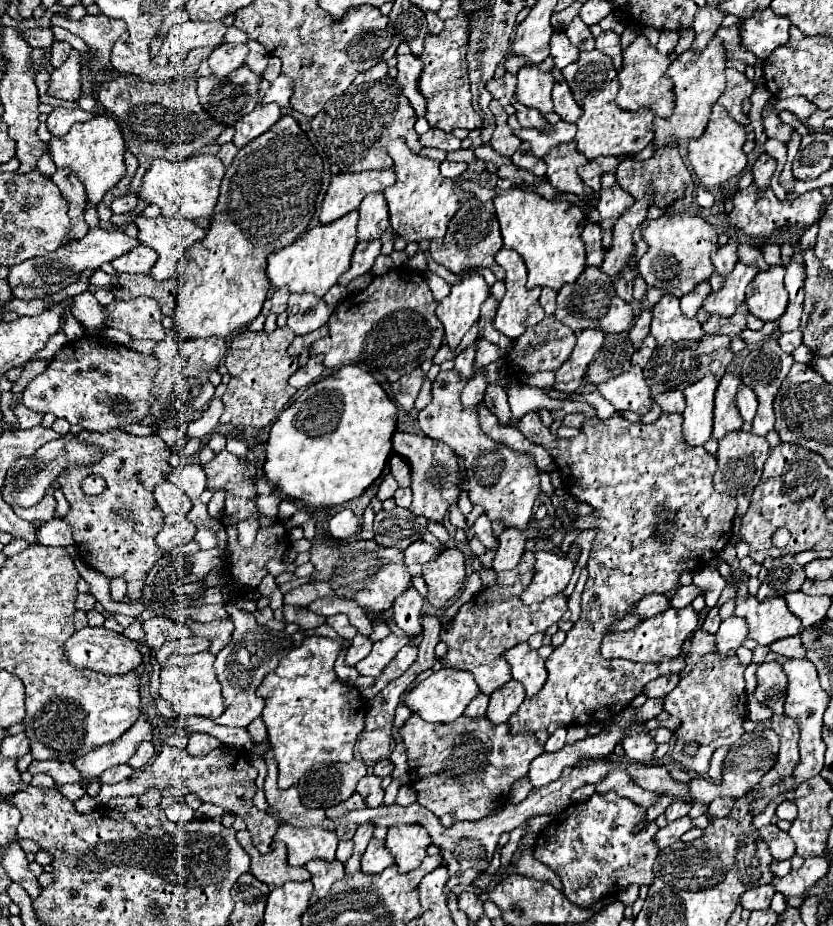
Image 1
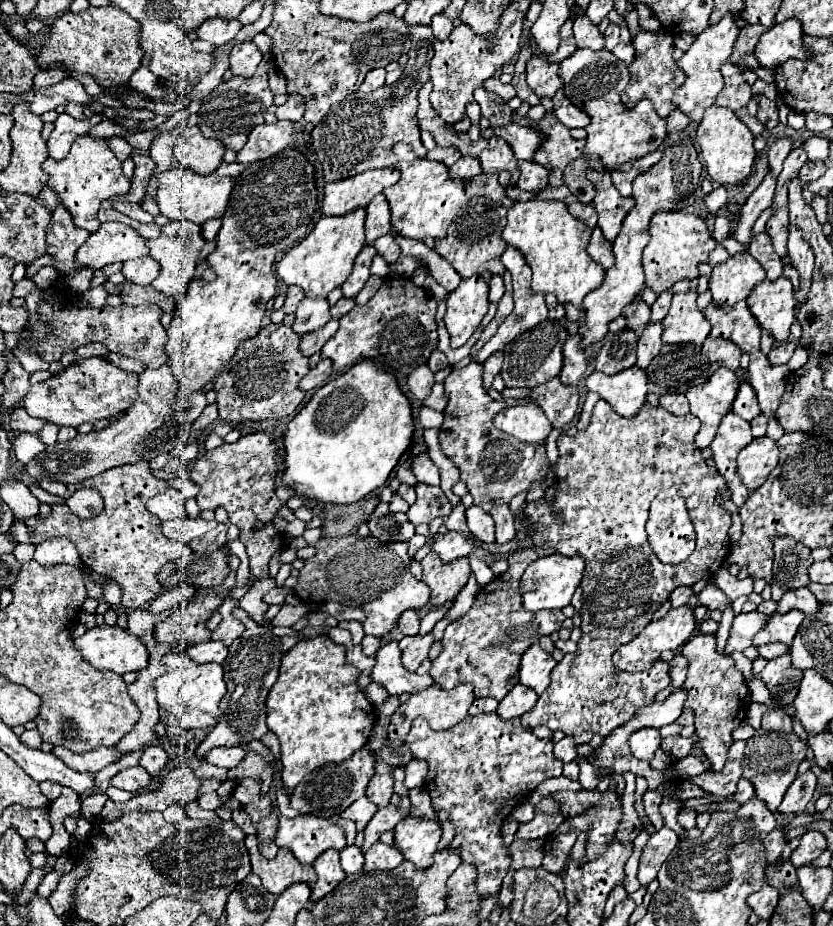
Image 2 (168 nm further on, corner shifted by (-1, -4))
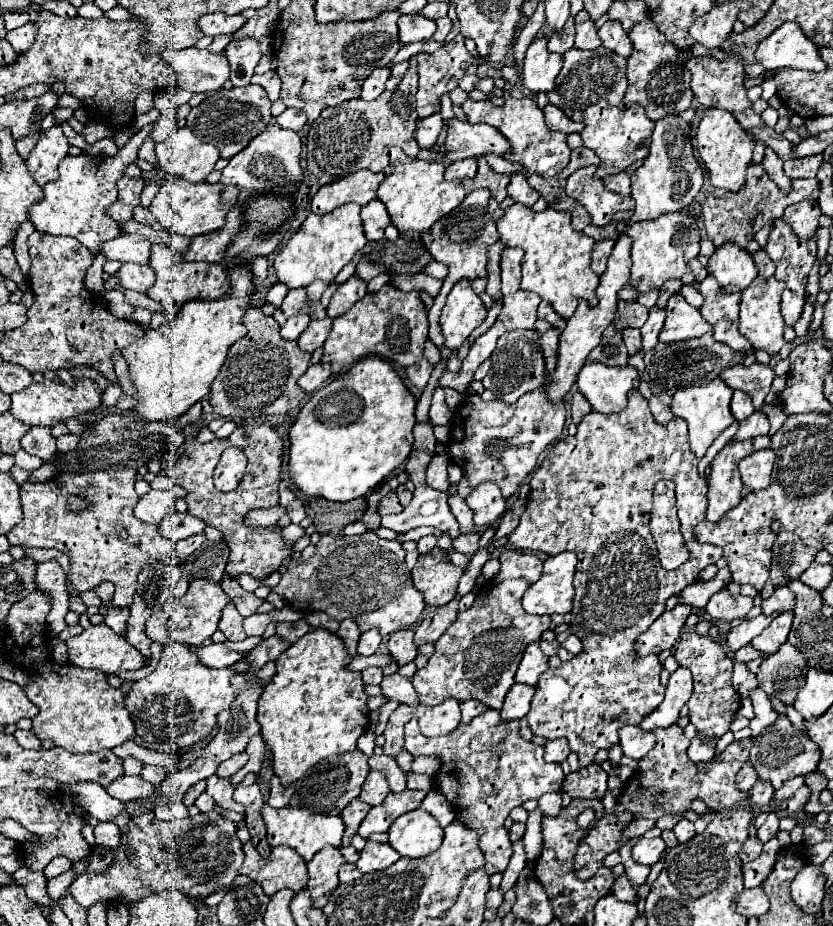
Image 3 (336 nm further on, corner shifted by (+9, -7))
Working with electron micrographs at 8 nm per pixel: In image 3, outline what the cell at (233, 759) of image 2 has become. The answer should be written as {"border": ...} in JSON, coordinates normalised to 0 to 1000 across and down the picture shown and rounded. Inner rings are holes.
{"border":[[[285,813],[285,815],[280,815],[280,817],[275,817],[273,822],[268,822],[265,826],[263,826],[263,830],[261,830],[261,837],[263,839],[268,839],[268,841],[275,841],[277,837],[282,837],[294,824],[299,822],[299,815],[297,813]]]}

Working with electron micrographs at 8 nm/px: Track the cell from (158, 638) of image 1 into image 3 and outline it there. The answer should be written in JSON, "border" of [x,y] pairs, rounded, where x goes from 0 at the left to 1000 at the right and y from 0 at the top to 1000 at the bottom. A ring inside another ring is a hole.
{"border":[[[229,623],[224,640],[215,647],[200,649],[191,662],[179,666],[179,671],[174,673],[174,684],[181,692],[196,694],[196,697],[200,692],[217,692],[224,697],[241,699],[244,692],[251,690],[261,681],[265,662],[275,649],[277,647],[268,640],[263,630],[251,627],[251,625],[241,625],[241,623]]]}

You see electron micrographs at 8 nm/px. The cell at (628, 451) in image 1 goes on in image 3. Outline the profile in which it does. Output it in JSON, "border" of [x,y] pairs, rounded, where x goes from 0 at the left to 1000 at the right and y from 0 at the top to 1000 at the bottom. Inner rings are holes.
{"border":[[[758,420],[755,422],[755,429],[753,429],[753,440],[745,444],[745,446],[736,446],[736,448],[724,448],[724,446],[717,446],[717,444],[709,444],[707,448],[700,450],[700,455],[693,459],[693,468],[688,472],[678,472],[673,476],[669,476],[659,491],[652,496],[652,500],[647,502],[647,509],[642,509],[637,513],[637,532],[635,532],[635,539],[633,539],[633,545],[630,545],[630,552],[625,556],[625,563],[621,567],[621,571],[611,578],[611,584],[621,591],[621,593],[628,593],[628,595],[649,595],[649,597],[657,597],[659,600],[666,600],[673,595],[688,595],[695,604],[693,608],[693,619],[690,619],[690,647],[688,647],[688,671],[685,671],[685,681],[700,692],[700,703],[695,707],[690,707],[685,714],[681,716],[673,716],[669,722],[657,722],[647,738],[645,738],[645,746],[642,746],[642,753],[640,753],[640,759],[637,759],[637,768],[633,772],[633,779],[637,781],[637,789],[640,794],[647,794],[647,796],[654,796],[654,798],[669,798],[669,796],[678,796],[683,798],[683,807],[685,811],[695,813],[695,826],[702,828],[702,826],[709,826],[712,824],[712,817],[719,809],[733,809],[736,805],[743,802],[743,785],[748,783],[767,783],[772,779],[772,774],[777,774],[794,757],[796,757],[796,746],[798,742],[791,738],[791,727],[794,727],[794,716],[789,712],[789,707],[777,707],[777,710],[765,710],[760,705],[760,699],[762,699],[762,692],[765,688],[779,679],[779,675],[798,660],[798,651],[806,643],[810,640],[818,640],[818,636],[822,636],[825,632],[834,630],[834,623],[839,621],[842,614],[846,614],[849,610],[856,610],[861,608],[861,604],[866,602],[866,593],[858,591],[858,589],[842,589],[839,584],[834,584],[832,580],[832,569],[837,565],[842,565],[846,560],[846,552],[849,552],[849,519],[839,513],[837,509],[837,502],[839,502],[839,496],[834,494],[834,489],[827,485],[827,474],[825,474],[825,459],[822,455],[818,452],[808,452],[803,455],[801,459],[791,459],[782,444],[779,444],[779,437],[777,437],[777,431],[767,424],[767,420]],[[789,511],[794,511],[796,517],[808,517],[813,519],[813,552],[818,556],[818,576],[822,580],[822,586],[827,591],[827,606],[820,608],[815,614],[810,617],[801,617],[794,612],[794,608],[789,606],[789,593],[786,593],[786,584],[782,584],[782,576],[779,576],[779,554],[782,554],[782,530],[789,522]]]}

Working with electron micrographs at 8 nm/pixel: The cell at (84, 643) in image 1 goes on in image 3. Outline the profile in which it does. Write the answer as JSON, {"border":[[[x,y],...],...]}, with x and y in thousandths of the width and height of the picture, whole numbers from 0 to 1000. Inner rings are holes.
{"border":[[[126,673],[109,675],[97,686],[80,690],[80,701],[83,701],[83,716],[100,722],[116,722],[116,725],[124,725],[126,729],[140,727],[140,725],[160,725],[174,718],[174,710],[169,707],[169,703],[164,703],[148,686],[140,686]]]}

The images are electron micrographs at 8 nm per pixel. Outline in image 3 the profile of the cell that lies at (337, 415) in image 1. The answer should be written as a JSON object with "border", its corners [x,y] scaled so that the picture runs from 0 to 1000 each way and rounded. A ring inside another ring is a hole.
{"border":[[[438,386],[417,403],[385,418],[349,459],[347,511],[369,535],[424,541],[450,528],[496,487],[501,431],[467,390]]]}

